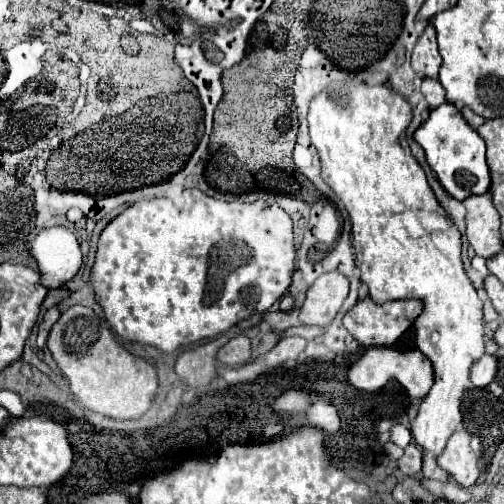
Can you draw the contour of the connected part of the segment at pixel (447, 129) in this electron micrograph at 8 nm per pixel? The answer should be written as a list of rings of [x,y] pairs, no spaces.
[[[449,102],[441,104],[431,112],[431,116],[415,130],[415,140],[423,146],[427,162],[437,174],[443,188],[457,200],[471,194],[485,194],[489,188],[489,168],[485,162],[485,142],[483,138],[465,122],[463,114]]]

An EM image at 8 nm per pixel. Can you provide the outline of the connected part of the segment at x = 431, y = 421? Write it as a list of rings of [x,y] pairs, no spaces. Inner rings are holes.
[[[345,84],[339,90],[327,88],[317,94],[309,104],[309,134],[311,142],[321,158],[321,178],[343,200],[351,216],[351,240],[357,250],[355,264],[361,270],[361,280],[369,286],[369,294],[375,302],[421,298],[425,302],[423,314],[417,318],[417,346],[433,362],[435,384],[431,392],[421,400],[417,416],[411,420],[411,434],[417,446],[423,450],[423,478],[447,480],[449,474],[439,468],[437,456],[443,452],[449,436],[461,422],[461,402],[469,388],[469,368],[483,356],[485,328],[483,328],[483,304],[467,278],[461,262],[461,234],[443,206],[437,202],[433,190],[427,184],[425,172],[409,150],[405,128],[413,118],[409,102],[395,94],[387,86]]]

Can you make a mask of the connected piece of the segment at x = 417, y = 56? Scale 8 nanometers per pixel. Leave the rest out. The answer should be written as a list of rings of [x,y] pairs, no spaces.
[[[429,24],[425,28],[425,32],[421,34],[415,50],[413,50],[411,66],[417,74],[421,74],[425,78],[427,76],[437,78],[439,64],[441,64],[441,56],[439,56],[439,50],[437,50],[437,32],[435,32],[435,26]]]

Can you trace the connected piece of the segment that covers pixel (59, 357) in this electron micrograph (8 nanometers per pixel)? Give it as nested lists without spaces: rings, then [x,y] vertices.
[[[67,308],[53,324],[45,346],[53,354],[53,360],[63,376],[69,380],[71,392],[85,408],[117,420],[133,420],[145,414],[145,410],[151,406],[157,390],[155,368],[119,346],[107,326],[107,320],[101,318],[93,308]]]

